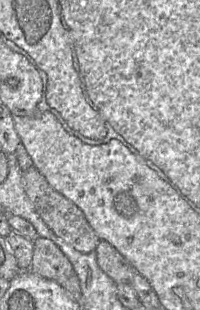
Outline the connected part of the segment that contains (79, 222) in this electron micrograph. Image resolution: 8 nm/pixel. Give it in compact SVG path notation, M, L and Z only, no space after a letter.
M35 166L22 171L22 185L35 210L56 236L81 253L90 253L96 249L100 238L87 222L82 210L56 191Z

